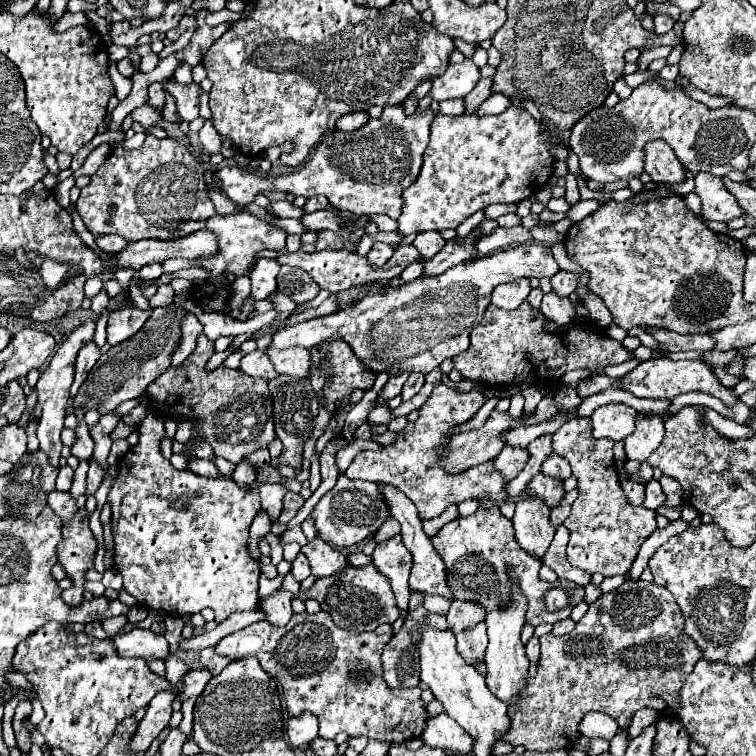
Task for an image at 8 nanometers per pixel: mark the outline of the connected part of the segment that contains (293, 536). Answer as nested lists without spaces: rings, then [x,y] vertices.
[[[300,525],[288,529],[280,539],[282,539],[282,543],[300,543],[300,545],[306,545],[306,537],[304,537]]]

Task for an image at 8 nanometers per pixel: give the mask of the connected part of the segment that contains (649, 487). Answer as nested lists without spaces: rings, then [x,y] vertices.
[[[656,479],[648,481],[646,483],[646,501],[644,501],[644,507],[658,509],[662,503],[664,503],[664,493],[662,493],[660,483]]]

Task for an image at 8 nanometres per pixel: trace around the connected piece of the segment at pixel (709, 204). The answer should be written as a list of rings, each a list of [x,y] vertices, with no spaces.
[[[700,173],[694,177],[694,193],[702,199],[702,215],[708,221],[730,221],[742,215],[736,197],[722,185],[720,177]]]

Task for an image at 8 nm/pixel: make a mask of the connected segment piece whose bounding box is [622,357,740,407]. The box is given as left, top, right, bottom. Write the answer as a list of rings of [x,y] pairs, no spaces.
[[[648,359],[642,361],[634,371],[622,377],[622,389],[630,391],[636,397],[650,397],[650,399],[674,399],[688,391],[702,391],[716,399],[720,399],[726,407],[734,407],[740,397],[734,393],[734,387],[726,387],[720,379],[712,373],[712,369],[704,361],[672,361],[664,359]]]

